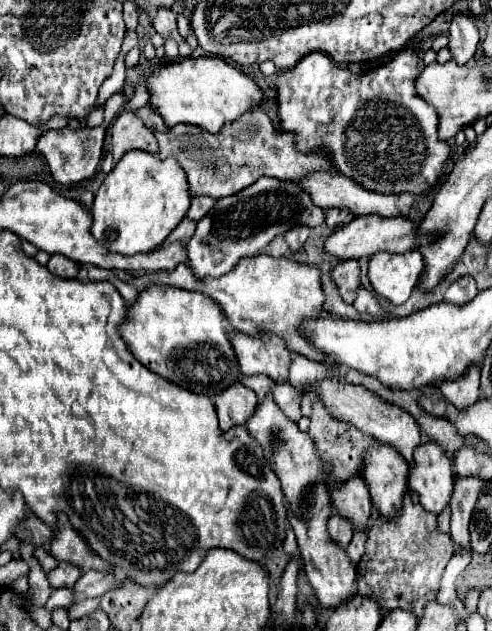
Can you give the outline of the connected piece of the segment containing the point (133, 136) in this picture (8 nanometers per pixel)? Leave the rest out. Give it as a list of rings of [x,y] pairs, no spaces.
[[[123,111],[117,117],[117,121],[111,127],[111,137],[113,137],[111,153],[115,161],[119,161],[127,151],[133,151],[133,149],[141,149],[153,155],[159,153],[159,145],[153,131],[145,127],[145,123],[131,111]]]

